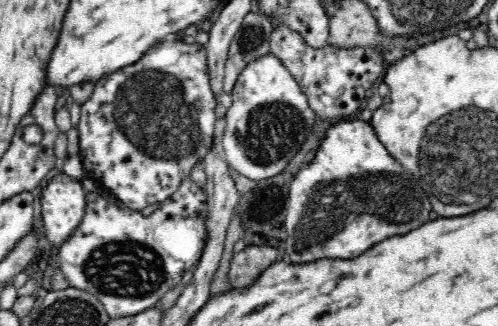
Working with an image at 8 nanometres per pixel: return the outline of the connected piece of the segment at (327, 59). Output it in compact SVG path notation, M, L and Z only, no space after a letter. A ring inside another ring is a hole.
M282 26L272 33L269 54L282 61L307 98L308 105L322 119L344 120L358 113L384 69L380 60L381 53L373 48L341 50L333 50L330 46L310 48L300 33Z

